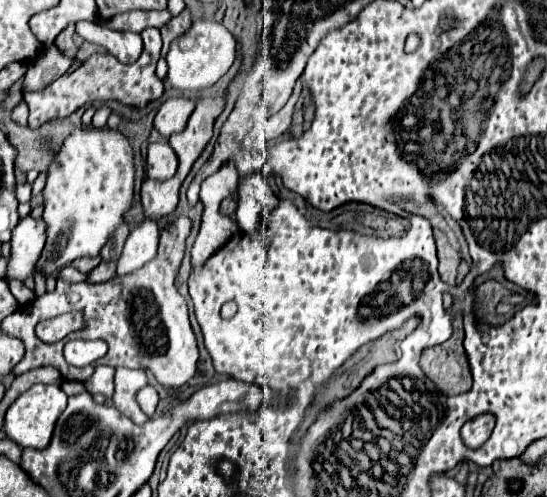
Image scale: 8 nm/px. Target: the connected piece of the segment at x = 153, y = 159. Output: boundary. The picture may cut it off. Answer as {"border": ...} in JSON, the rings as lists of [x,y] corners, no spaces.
{"border":[[[168,142],[150,144],[146,154],[146,178],[152,180],[168,180],[174,176],[178,166],[178,158]]]}

